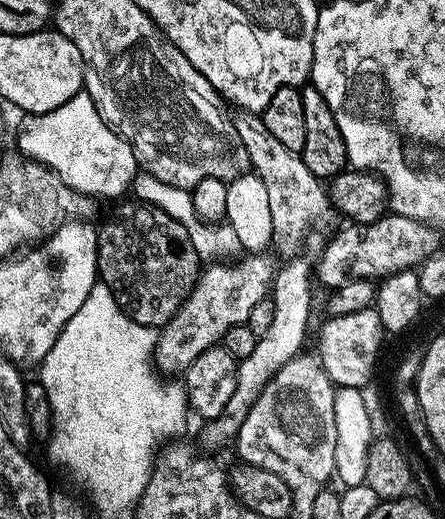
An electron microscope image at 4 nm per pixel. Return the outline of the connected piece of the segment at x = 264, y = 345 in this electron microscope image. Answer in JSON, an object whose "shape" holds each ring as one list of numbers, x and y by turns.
{"shape":[[287,259,284,267,275,271,272,279,270,297,274,304,274,321,270,329,257,337,254,344,254,352,250,356,239,359,236,367,236,383,234,384,234,396,226,403,226,408,218,417,205,421,204,431,200,438,208,450,216,450,219,446,235,443,236,434,242,426,242,420,246,418,246,412,257,399,265,384,272,379,278,368,286,364,290,359,305,349,304,333,308,330,308,313,312,310,313,279,304,282,304,262,294,262]]}

